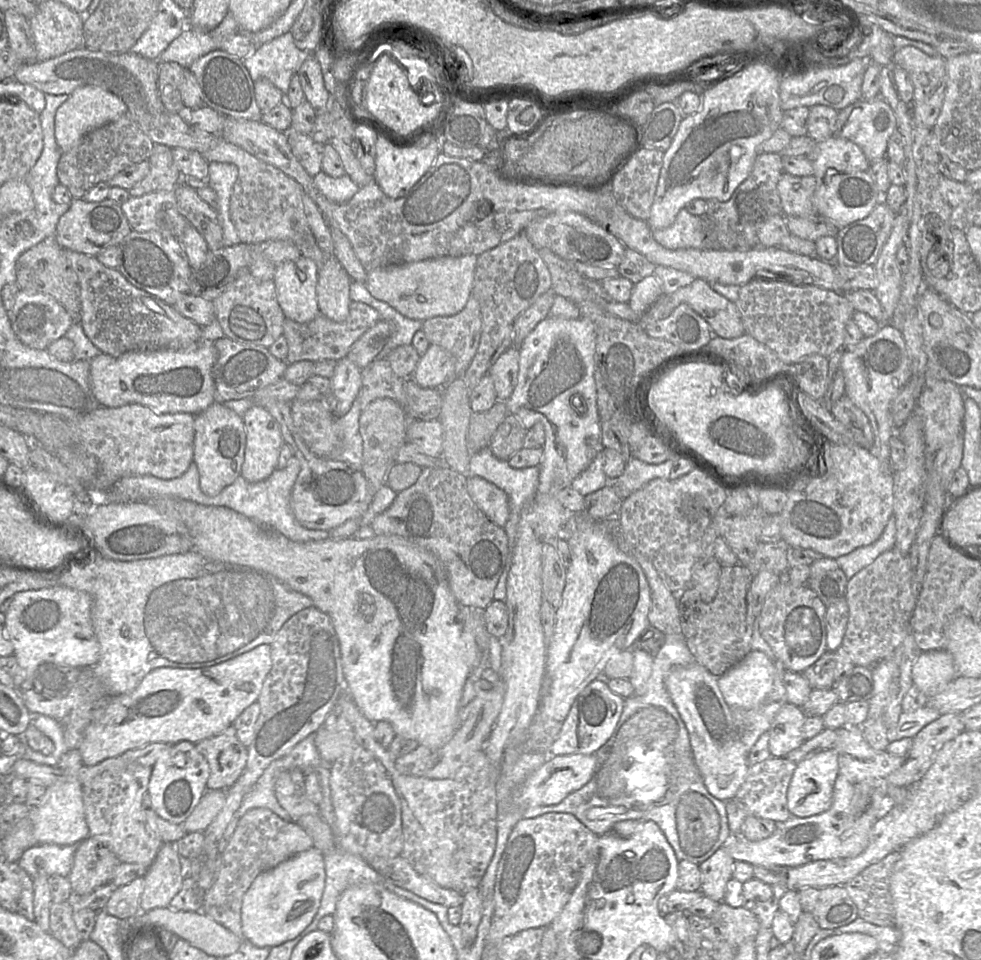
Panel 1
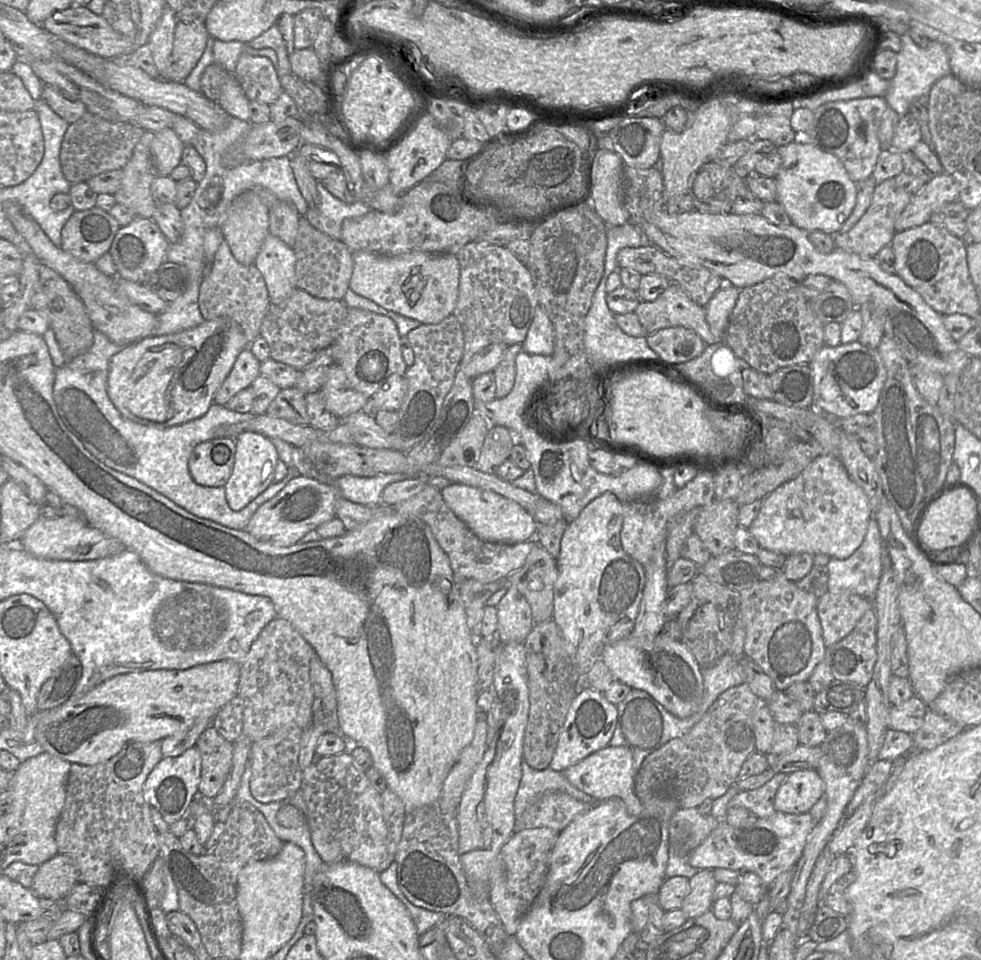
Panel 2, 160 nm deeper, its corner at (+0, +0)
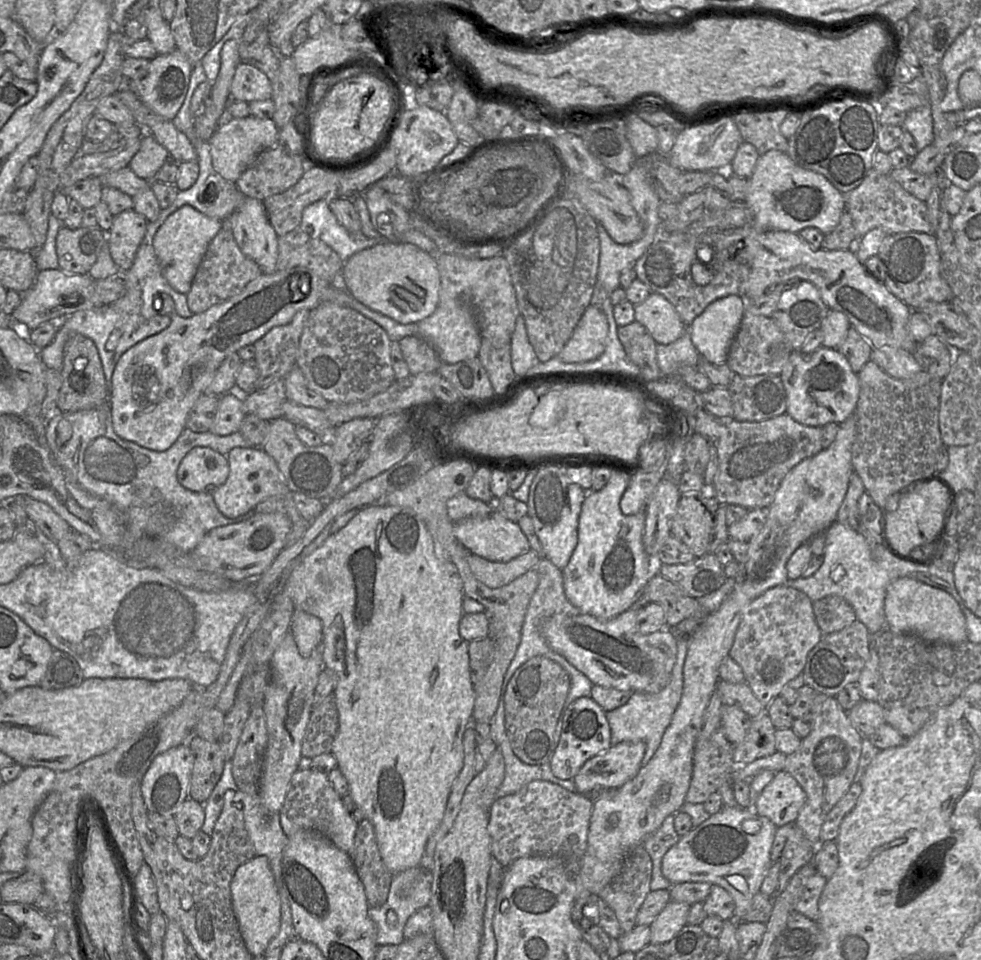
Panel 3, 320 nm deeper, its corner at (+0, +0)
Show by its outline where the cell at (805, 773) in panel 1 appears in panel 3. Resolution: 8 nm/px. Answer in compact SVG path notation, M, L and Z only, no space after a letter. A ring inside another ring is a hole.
M782 770L774 772L773 780L760 793L753 810L780 828L796 821L806 798L805 791L796 779Z

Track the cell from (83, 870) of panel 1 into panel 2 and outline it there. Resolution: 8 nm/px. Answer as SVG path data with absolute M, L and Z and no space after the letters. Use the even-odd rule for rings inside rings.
M57 854L39 866L30 889L39 898L61 901L78 883L75 861L65 854Z

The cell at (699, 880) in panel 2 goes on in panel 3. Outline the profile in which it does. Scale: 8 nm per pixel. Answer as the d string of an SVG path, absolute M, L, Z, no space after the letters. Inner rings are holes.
M669 902L656 919L649 925L650 943L662 944L670 941L687 924L690 905Z

